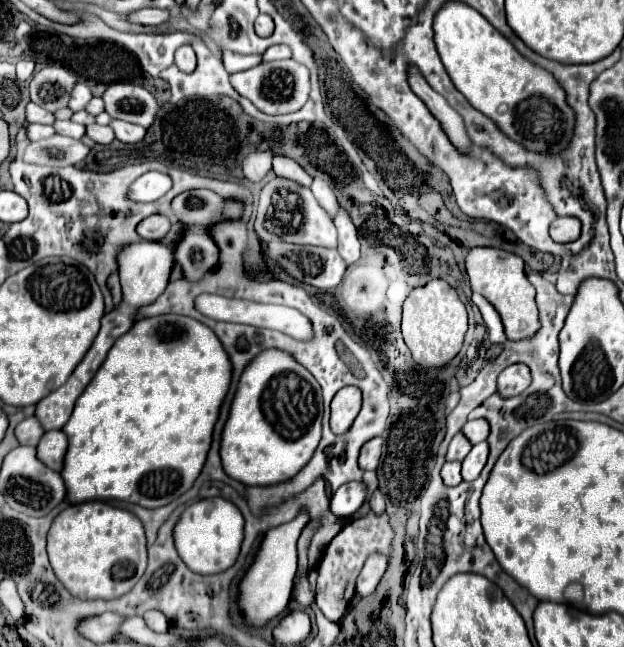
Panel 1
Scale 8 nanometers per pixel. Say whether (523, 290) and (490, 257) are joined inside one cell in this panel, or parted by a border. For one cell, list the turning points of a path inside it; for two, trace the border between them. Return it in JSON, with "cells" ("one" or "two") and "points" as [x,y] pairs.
{"cells":"one","points":[[509,276]]}

